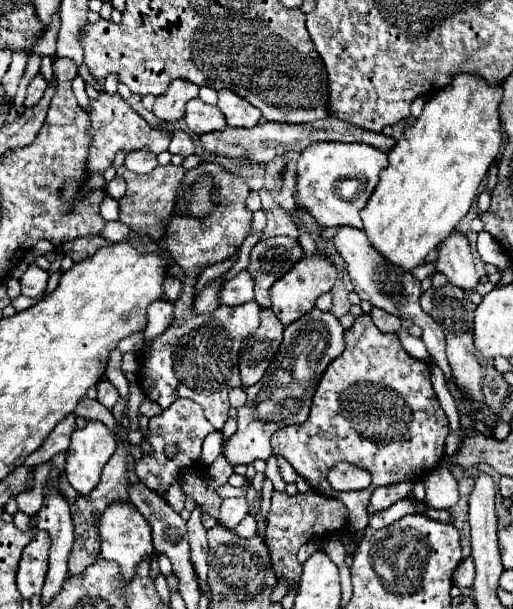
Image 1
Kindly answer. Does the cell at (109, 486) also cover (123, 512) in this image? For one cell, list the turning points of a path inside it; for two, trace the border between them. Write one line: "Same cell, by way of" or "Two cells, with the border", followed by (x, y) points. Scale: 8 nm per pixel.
Two cells, with the border (100, 556), (101, 541), (98, 529), (100, 517), (112, 503), (129, 502)

